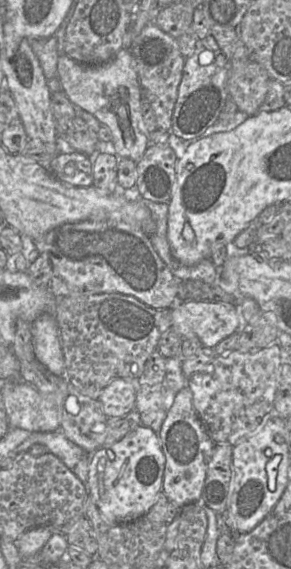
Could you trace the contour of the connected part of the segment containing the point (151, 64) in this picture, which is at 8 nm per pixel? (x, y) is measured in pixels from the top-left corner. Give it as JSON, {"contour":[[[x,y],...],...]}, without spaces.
{"contour":[[[151,22],[132,40],[129,50],[138,75],[142,99],[151,105],[157,128],[170,132],[178,87],[186,60],[180,52],[177,39],[162,31],[154,22]]]}

